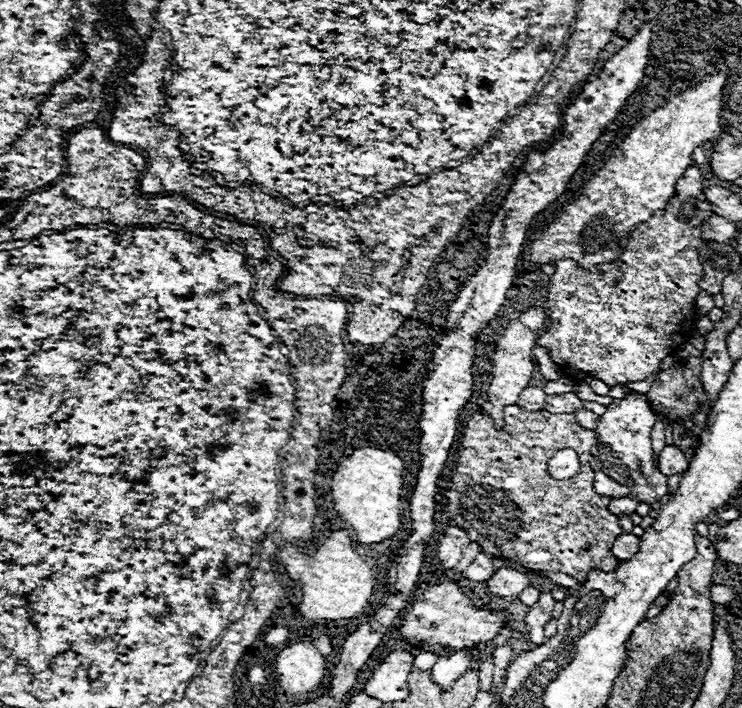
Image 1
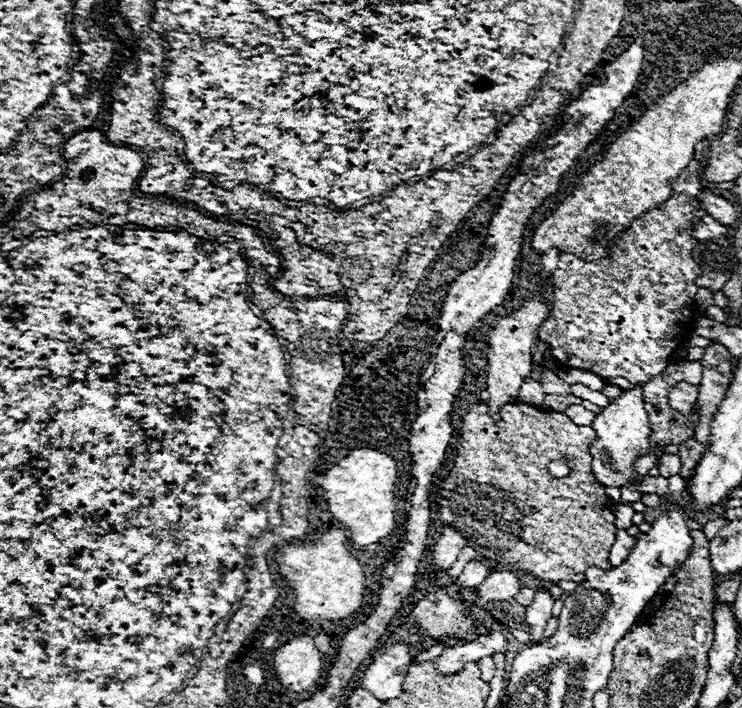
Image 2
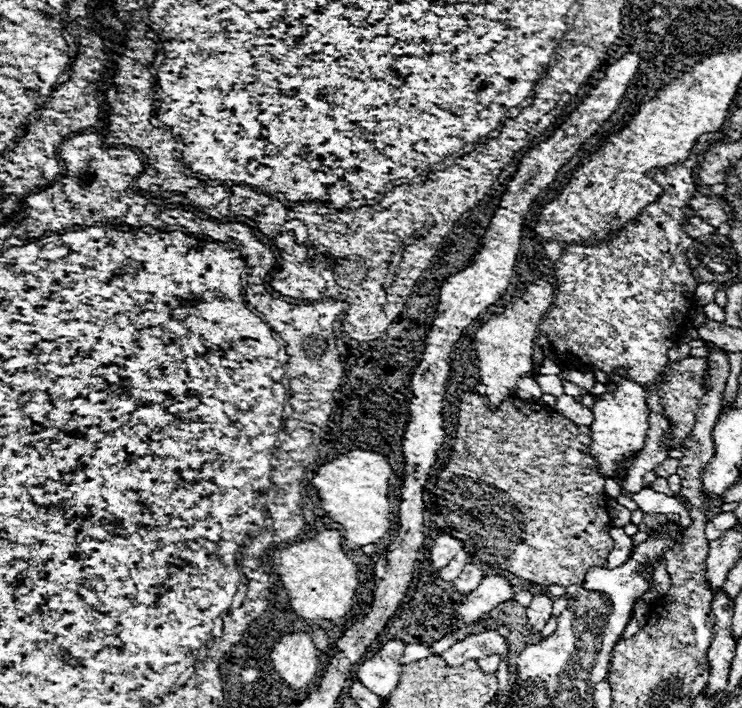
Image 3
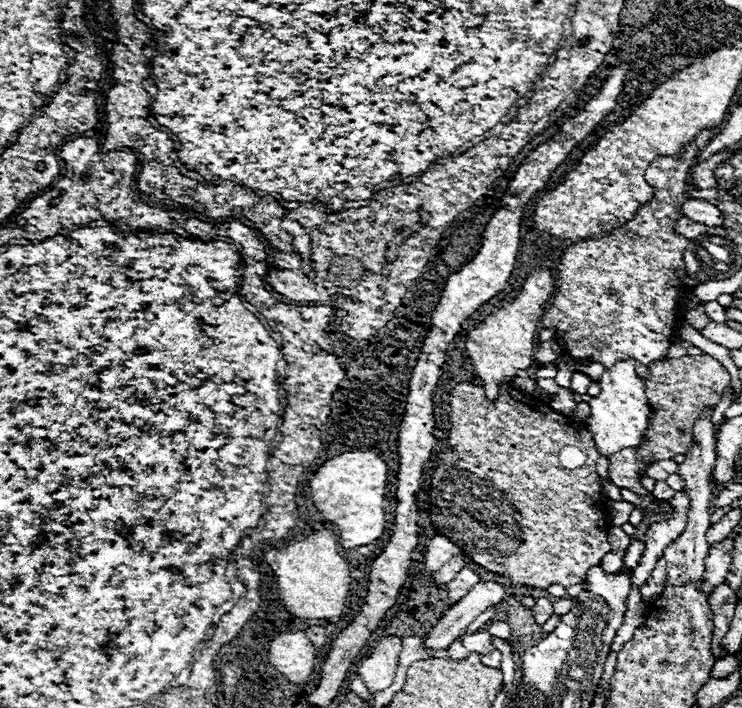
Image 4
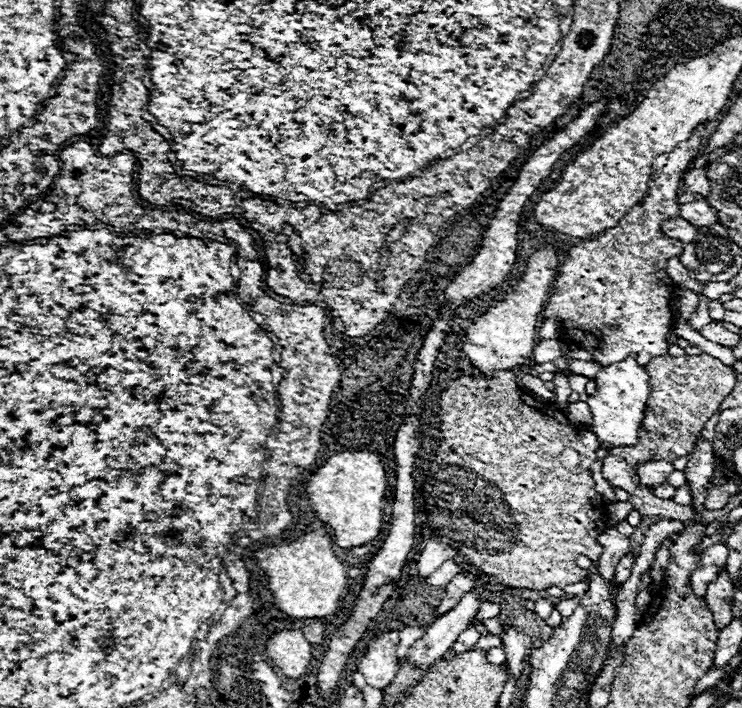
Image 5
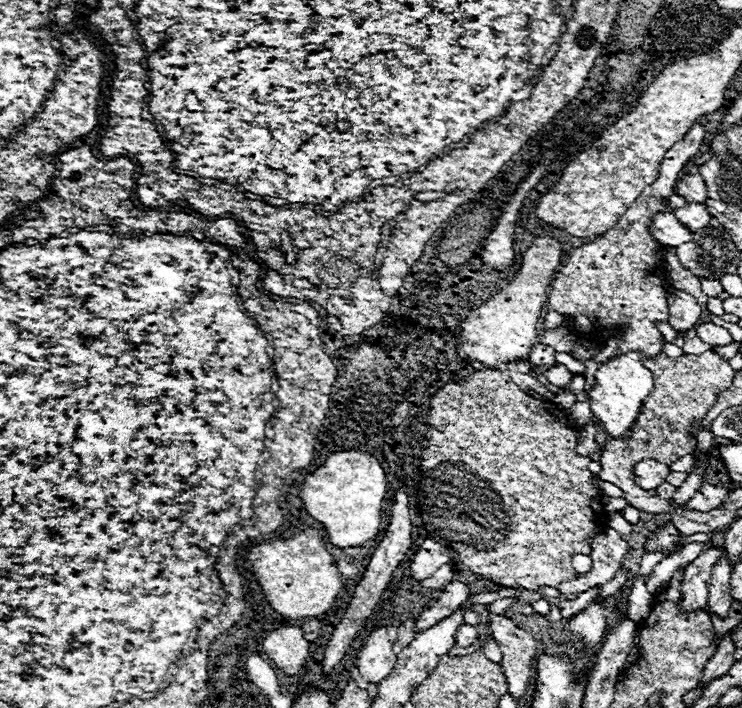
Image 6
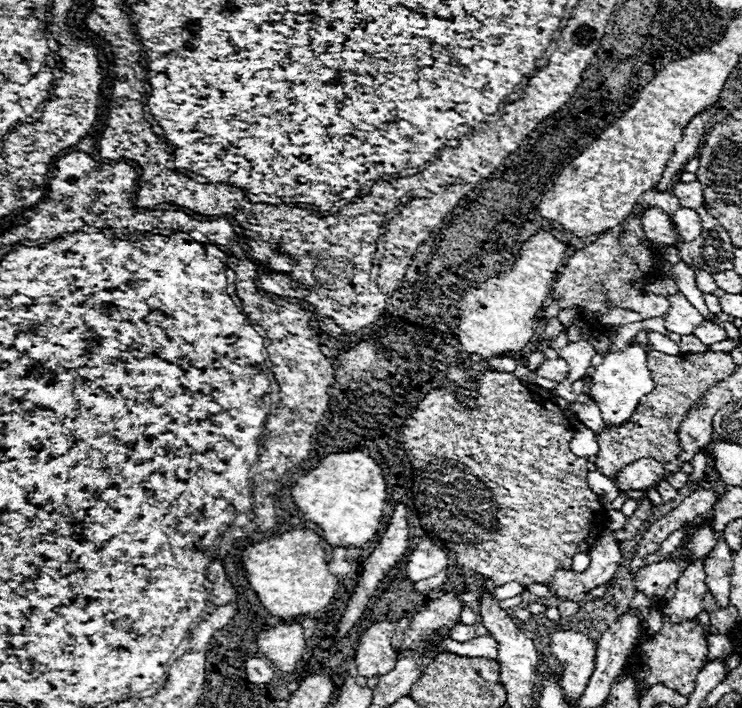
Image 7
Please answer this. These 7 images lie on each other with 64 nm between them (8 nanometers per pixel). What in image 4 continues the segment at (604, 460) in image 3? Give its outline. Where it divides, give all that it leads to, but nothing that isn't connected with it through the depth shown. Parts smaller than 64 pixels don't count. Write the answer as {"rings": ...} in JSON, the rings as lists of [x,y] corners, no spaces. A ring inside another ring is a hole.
{"rings":[[[622,360],[606,368],[604,374],[598,378],[598,384],[600,384],[600,394],[592,396],[592,400],[588,402],[592,410],[588,420],[588,430],[594,434],[598,452],[610,458],[614,452],[622,448],[640,444],[640,436],[648,428],[650,406],[646,398],[644,380],[636,374],[634,360]]]}

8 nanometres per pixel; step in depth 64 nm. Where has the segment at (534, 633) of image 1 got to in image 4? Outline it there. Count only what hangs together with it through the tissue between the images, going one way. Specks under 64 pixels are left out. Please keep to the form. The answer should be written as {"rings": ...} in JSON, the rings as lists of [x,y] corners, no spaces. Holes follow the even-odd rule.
{"rings":[[[538,598],[536,604],[534,604],[534,608],[532,608],[532,614],[534,614],[534,618],[536,618],[538,624],[544,624],[552,616],[552,612],[554,612],[552,610],[552,602],[548,598]]]}

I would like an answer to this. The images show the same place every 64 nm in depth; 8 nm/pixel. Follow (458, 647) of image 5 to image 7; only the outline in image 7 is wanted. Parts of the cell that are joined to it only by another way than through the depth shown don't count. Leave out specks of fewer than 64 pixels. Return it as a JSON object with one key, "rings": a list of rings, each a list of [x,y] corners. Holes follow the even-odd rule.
{"rings":[[[456,624],[450,632],[450,638],[456,642],[468,642],[472,638],[476,638],[476,630],[474,626],[466,626],[466,624]]]}

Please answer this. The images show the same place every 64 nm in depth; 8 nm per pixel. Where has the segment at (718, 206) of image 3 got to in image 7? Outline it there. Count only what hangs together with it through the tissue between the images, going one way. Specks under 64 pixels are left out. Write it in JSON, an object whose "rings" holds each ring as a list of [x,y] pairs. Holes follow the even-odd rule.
{"rings":[[[678,208],[674,214],[672,214],[672,222],[674,222],[674,230],[676,234],[680,236],[680,240],[674,244],[676,248],[680,244],[686,244],[686,242],[692,242],[700,232],[700,216],[696,214],[696,210],[690,210],[690,208]]]}

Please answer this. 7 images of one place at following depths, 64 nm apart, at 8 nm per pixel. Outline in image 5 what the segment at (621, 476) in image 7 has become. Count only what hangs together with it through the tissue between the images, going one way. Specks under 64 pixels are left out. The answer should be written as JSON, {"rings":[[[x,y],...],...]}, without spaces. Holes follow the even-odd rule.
{"rings":[[[650,460],[650,462],[644,462],[638,466],[636,474],[640,478],[640,482],[646,486],[646,488],[656,488],[660,486],[662,482],[666,482],[666,478],[674,472],[674,466],[670,462],[656,462],[656,460]]]}

